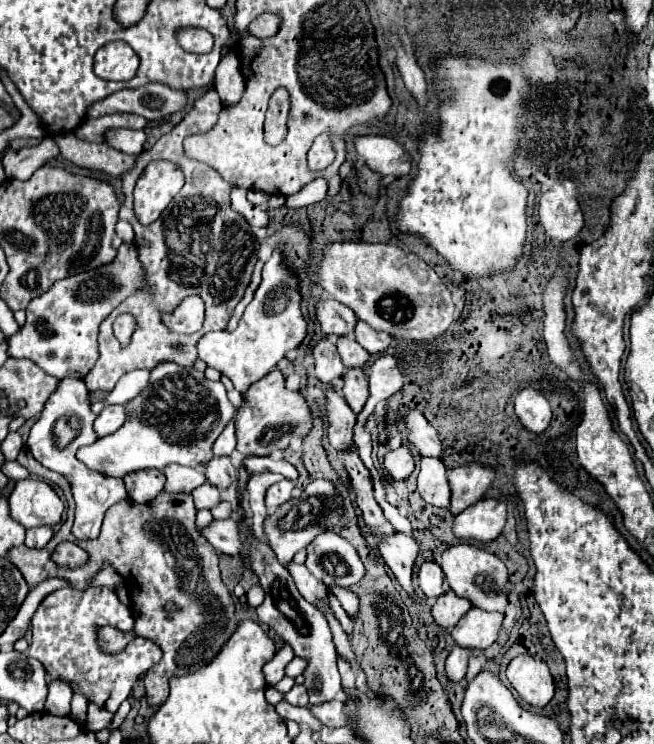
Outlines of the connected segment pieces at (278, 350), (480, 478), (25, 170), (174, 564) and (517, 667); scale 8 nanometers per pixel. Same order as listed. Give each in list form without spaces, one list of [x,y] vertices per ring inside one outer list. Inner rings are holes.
[[[280,252],[262,268],[262,282],[254,292],[252,302],[246,306],[242,320],[232,332],[208,332],[197,344],[198,358],[226,374],[238,392],[246,392],[250,384],[266,376],[282,358],[284,352],[296,348],[306,336],[306,322],[300,312],[300,294],[296,278],[282,266]]]
[[[476,462],[448,470],[448,484],[452,490],[450,508],[448,508],[450,514],[458,516],[468,506],[476,504],[476,500],[480,500],[486,494],[486,490],[490,488],[494,474],[496,474],[494,468],[480,466]]]
[[[46,136],[42,140],[42,144],[38,144],[36,148],[22,148],[20,152],[12,152],[8,150],[6,156],[2,158],[4,164],[4,172],[8,180],[28,180],[46,160],[58,156],[58,144]]]
[[[28,448],[20,452],[18,462],[26,466],[30,474],[50,480],[64,490],[64,496],[68,500],[68,518],[58,530],[58,534],[54,534],[54,538],[42,550],[32,550],[24,544],[12,548],[8,552],[10,562],[24,574],[28,586],[38,584],[48,576],[60,576],[70,580],[71,588],[79,590],[89,587],[90,574],[100,570],[102,562],[110,562],[126,582],[130,594],[130,608],[134,616],[134,630],[132,634],[120,634],[120,630],[104,626],[98,638],[100,648],[106,654],[114,654],[122,650],[134,638],[134,634],[154,640],[162,648],[162,660],[156,666],[152,666],[152,670],[148,670],[148,674],[144,676],[144,684],[148,704],[162,706],[168,698],[168,680],[176,674],[190,674],[200,666],[208,664],[238,624],[238,620],[234,618],[232,594],[220,578],[218,554],[196,532],[192,496],[162,492],[148,504],[136,504],[130,500],[114,504],[106,512],[100,536],[96,540],[78,540],[78,546],[88,552],[86,564],[78,568],[62,568],[57,566],[56,562],[52,562],[52,552],[58,544],[76,540],[70,532],[74,520],[74,500],[70,492],[70,482],[62,474],[52,472],[44,468],[38,460],[34,460]],[[166,602],[178,604],[180,610],[170,614],[164,612]]]
[[[528,654],[516,656],[506,668],[506,678],[532,708],[544,708],[554,696],[554,680],[544,660],[536,660]]]

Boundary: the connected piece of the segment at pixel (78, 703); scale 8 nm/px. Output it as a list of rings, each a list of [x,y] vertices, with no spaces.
[[[74,694],[70,703],[70,717],[78,721],[81,725],[86,723],[87,700],[80,694]]]

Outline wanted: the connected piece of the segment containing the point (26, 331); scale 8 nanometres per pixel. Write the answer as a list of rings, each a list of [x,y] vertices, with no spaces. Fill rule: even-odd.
[[[122,244],[118,248],[116,260],[108,266],[96,268],[96,270],[88,270],[88,272],[80,272],[76,276],[68,276],[60,282],[56,282],[48,292],[44,292],[42,296],[34,298],[28,308],[26,308],[26,324],[20,328],[20,332],[16,332],[14,336],[8,338],[8,356],[14,358],[30,358],[36,366],[40,366],[46,374],[56,376],[58,380],[72,376],[72,378],[84,378],[90,368],[96,364],[98,360],[98,326],[100,322],[132,292],[136,292],[142,284],[142,268],[140,262],[136,258],[136,246],[134,244]]]

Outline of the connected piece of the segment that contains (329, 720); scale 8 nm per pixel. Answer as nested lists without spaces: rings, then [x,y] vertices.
[[[342,694],[338,698],[334,698],[332,702],[326,702],[326,704],[320,704],[320,706],[308,706],[312,716],[318,718],[324,726],[330,726],[330,728],[340,728],[346,724],[344,720],[344,712],[342,712]]]

